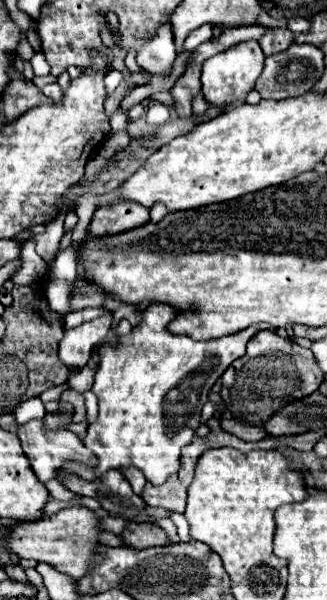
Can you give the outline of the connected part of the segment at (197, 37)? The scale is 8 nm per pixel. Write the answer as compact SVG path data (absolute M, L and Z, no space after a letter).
M204 25L202 29L196 29L196 31L192 31L190 33L190 37L186 39L186 45L184 45L184 49L186 51L192 51L192 49L196 49L200 43L204 43L204 41L208 41L208 39L212 39L212 27L210 25Z

